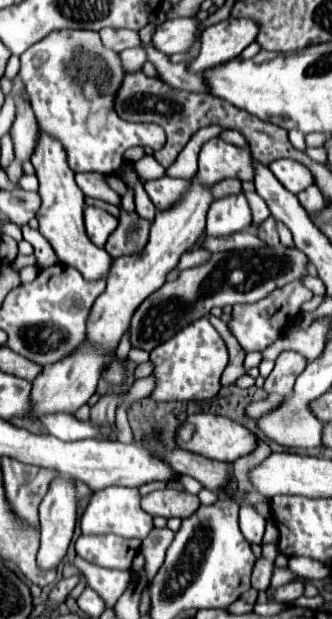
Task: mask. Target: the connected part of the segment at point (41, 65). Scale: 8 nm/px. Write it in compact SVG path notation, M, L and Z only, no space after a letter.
M55 30L47 38L39 40L35 46L27 48L21 56L19 76L27 86L33 112L39 120L41 130L53 134L63 142L67 150L67 162L73 172L115 172L123 164L123 152L133 146L163 148L165 134L161 126L155 124L133 124L121 120L113 112L113 98L123 80L123 66L117 52L105 48L99 40L99 34L93 30Z

